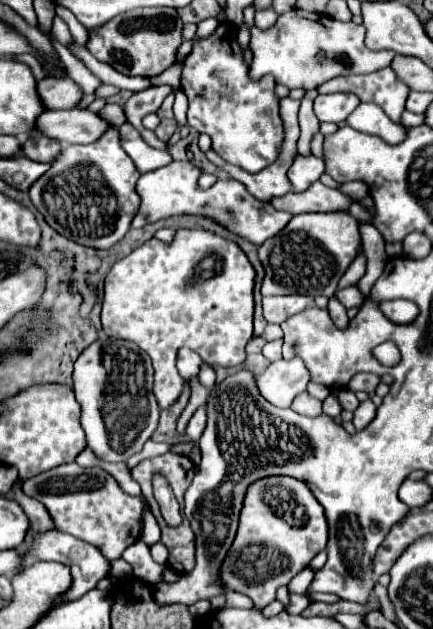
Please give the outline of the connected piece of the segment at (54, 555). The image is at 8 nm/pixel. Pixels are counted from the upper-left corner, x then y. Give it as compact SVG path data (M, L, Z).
M29 531L27 537L25 537L25 543L27 543L27 555L24 558L24 567L30 566L30 564L36 561L59 561L63 565L69 565L71 567L71 573L73 573L73 585L69 589L69 593L65 593L65 601L73 601L81 595L85 595L87 591L95 589L97 583L101 579L105 579L109 573L111 573L111 561L99 551L95 549L93 545L69 535L69 533L61 533L61 531L47 531L47 533L33 533Z

